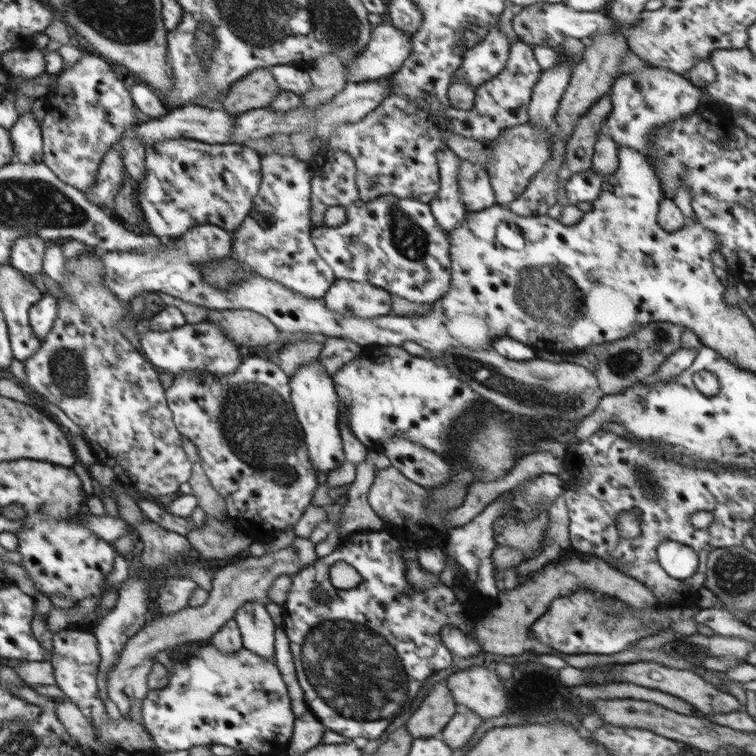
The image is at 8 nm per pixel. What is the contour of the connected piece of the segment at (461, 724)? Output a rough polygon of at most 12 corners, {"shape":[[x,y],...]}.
{"shape":[[459,709],[438,737],[455,751],[483,719]]}

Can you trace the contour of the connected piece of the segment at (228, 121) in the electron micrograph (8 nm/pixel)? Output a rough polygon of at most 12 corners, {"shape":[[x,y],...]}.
{"shape":[[173,109],[138,124],[144,150],[172,138],[228,144],[234,129],[224,109]]}

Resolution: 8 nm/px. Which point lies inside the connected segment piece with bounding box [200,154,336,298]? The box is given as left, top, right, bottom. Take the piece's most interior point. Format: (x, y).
(274, 240)

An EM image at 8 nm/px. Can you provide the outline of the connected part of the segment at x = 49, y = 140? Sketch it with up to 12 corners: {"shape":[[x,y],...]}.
{"shape":[[84,54],[44,99],[42,163],[92,190],[138,122],[130,90]]}

